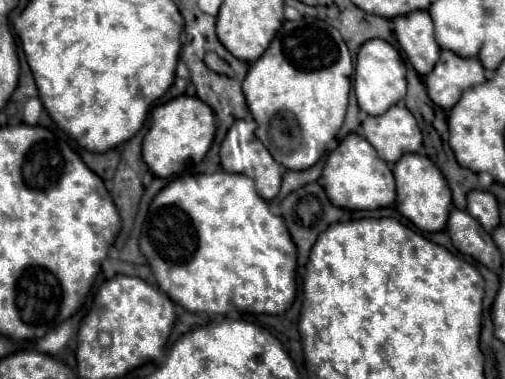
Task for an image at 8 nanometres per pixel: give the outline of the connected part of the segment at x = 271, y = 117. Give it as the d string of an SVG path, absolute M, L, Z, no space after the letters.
M301 19L301 21L285 21L285 23L281 25L281 29L277 31L277 35L275 35L275 39L271 41L269 49L267 49L257 61L253 61L253 63L249 65L247 85L245 85L245 81L243 81L242 85L242 91L245 95L246 103L249 105L249 111L251 111L253 119L255 119L257 125L259 125L257 131L255 131L255 135L257 135L257 139L269 149L269 153L273 155L273 159L275 159L277 163L281 163L281 165L287 167L287 169L309 169L309 167L313 167L313 165L317 163L317 159L325 153L327 143L329 143L331 139L335 139L337 131L339 131L341 125L343 125L343 117L345 117L345 111L347 111L347 97L349 97L349 91L351 91L351 75L353 75L353 61L351 61L349 49L347 49L347 45L345 45L343 37L339 35L339 31L337 31L333 25L329 25L329 23L325 23L325 21L319 21L319 19L315 19L315 21L305 21L305 19Z

